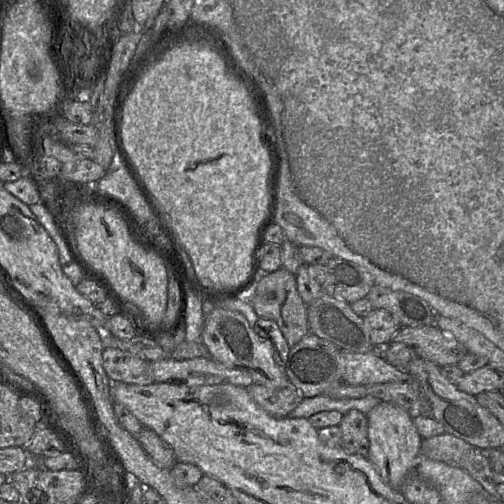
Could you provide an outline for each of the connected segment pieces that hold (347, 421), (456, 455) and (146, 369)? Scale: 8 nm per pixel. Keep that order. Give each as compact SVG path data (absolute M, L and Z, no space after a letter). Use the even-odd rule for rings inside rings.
M350 410L343 415L339 427L342 431L340 446L349 454L367 457L369 450L367 416L358 410Z
M448 433L422 439L420 454L465 470L491 497L500 502L488 457L479 449Z
M106 346L102 365L111 382L149 385L154 383L148 361L120 349Z

